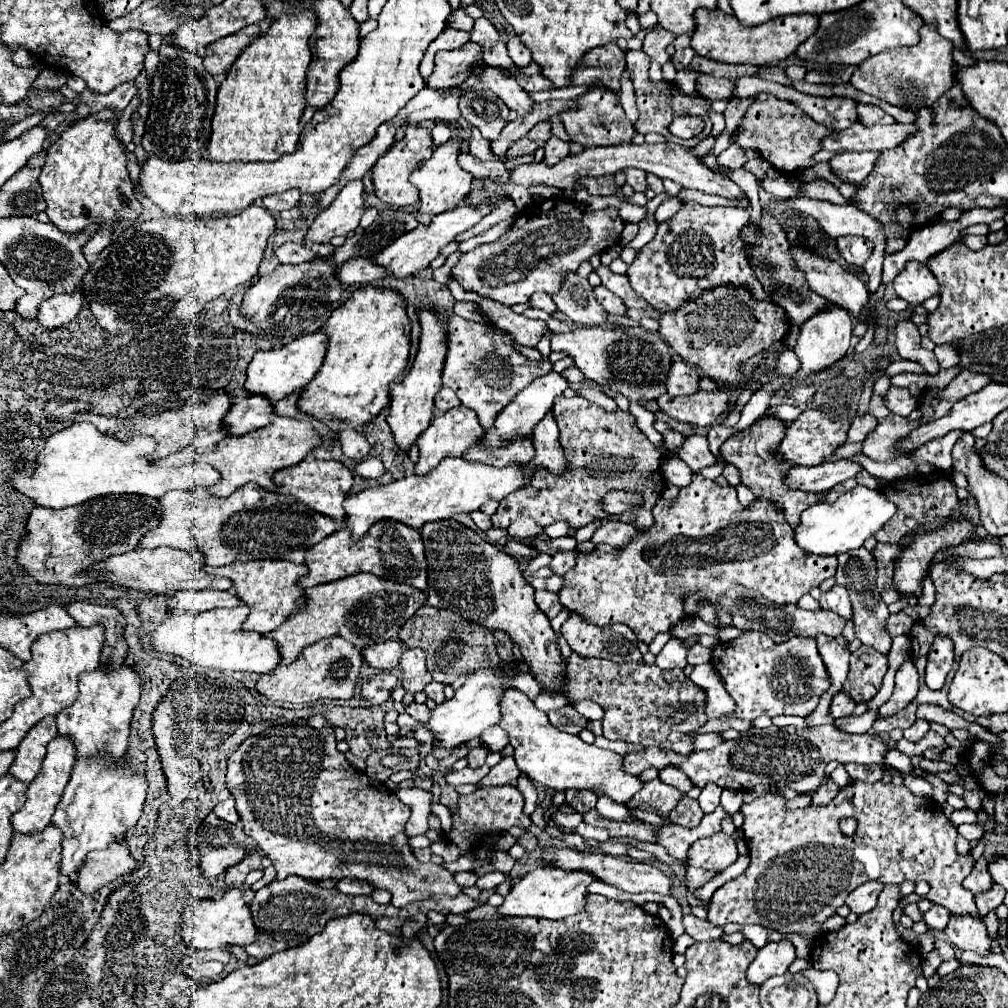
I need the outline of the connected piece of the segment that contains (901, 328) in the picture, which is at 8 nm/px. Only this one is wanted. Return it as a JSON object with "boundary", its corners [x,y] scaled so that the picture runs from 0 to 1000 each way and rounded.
{"boundary":[[[899,316],[899,318],[891,318],[887,322],[887,334],[889,334],[889,346],[893,350],[893,354],[903,356],[903,358],[911,358],[919,370],[931,370],[931,358],[927,354],[925,348],[919,348],[913,342],[913,330],[911,324]]]}

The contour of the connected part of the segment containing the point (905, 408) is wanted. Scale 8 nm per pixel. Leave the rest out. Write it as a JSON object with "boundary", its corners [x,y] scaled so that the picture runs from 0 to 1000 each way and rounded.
{"boundary":[[[883,384],[879,392],[879,404],[895,414],[901,414],[909,406],[909,396],[903,394],[901,386],[895,384]]]}

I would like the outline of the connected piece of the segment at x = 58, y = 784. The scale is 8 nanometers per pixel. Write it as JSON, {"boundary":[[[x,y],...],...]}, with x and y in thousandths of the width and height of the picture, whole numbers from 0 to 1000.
{"boundary":[[[58,729],[56,733],[52,733],[48,737],[48,747],[42,755],[40,767],[28,779],[26,797],[16,809],[12,809],[14,824],[18,824],[18,826],[38,826],[52,814],[52,807],[56,803],[56,797],[60,795],[60,789],[63,787],[63,781],[65,781],[67,773],[69,773],[69,765],[71,765],[73,755],[75,755],[75,739],[71,737],[71,733],[65,733],[63,729]]]}

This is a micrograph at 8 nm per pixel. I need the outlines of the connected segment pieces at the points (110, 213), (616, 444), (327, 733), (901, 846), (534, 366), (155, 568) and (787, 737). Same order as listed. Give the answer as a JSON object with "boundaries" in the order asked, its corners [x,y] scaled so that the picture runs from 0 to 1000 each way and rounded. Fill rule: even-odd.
{"boundaries":[[[[109,106],[89,112],[62,130],[46,150],[46,162],[40,172],[42,193],[48,203],[46,211],[65,231],[75,231],[89,221],[133,219],[141,209],[125,168],[127,154],[115,136],[115,118],[117,114]]],[[[560,392],[552,396],[548,408],[556,424],[556,441],[563,451],[563,467],[558,471],[548,471],[546,467],[532,471],[526,483],[504,491],[504,495],[496,499],[488,511],[488,521],[502,525],[516,513],[528,513],[538,523],[556,515],[565,517],[565,523],[579,523],[599,513],[597,495],[601,489],[619,485],[641,493],[641,517],[631,517],[631,523],[633,527],[643,525],[647,521],[645,505],[659,485],[659,475],[655,473],[657,449],[631,424],[631,416],[619,408],[603,410],[579,394],[563,396]]],[[[321,709],[274,719],[258,729],[246,731],[226,753],[224,781],[234,793],[234,805],[242,816],[242,826],[250,830],[260,848],[270,854],[274,872],[284,872],[286,868],[296,868],[310,876],[339,870],[361,872],[371,882],[387,884],[391,900],[403,900],[409,894],[427,892],[429,888],[448,890],[458,886],[458,880],[452,878],[444,862],[431,856],[417,856],[411,850],[401,822],[407,813],[407,801],[381,777],[373,777],[373,773],[367,773],[343,755],[341,747],[333,743],[331,721]]],[[[845,775],[843,779],[835,781],[835,783],[831,785],[831,789],[829,789],[821,799],[802,799],[802,801],[798,801],[798,803],[782,803],[780,797],[782,797],[780,791],[776,791],[776,789],[770,787],[770,785],[762,785],[760,789],[748,793],[746,797],[736,799],[736,803],[734,803],[734,805],[738,807],[736,826],[738,826],[738,830],[740,830],[740,836],[744,838],[744,860],[738,864],[738,868],[726,872],[726,874],[722,874],[722,876],[718,876],[718,878],[706,888],[706,896],[704,896],[704,900],[702,900],[702,914],[710,916],[710,918],[720,918],[720,916],[724,916],[724,914],[726,914],[726,916],[734,916],[734,918],[752,916],[752,918],[756,918],[756,920],[760,920],[760,922],[766,922],[766,924],[772,924],[772,926],[776,926],[776,928],[792,926],[792,928],[796,928],[796,930],[800,930],[800,932],[810,932],[810,930],[813,928],[815,916],[817,916],[821,910],[825,910],[825,908],[829,906],[829,900],[835,900],[835,898],[837,898],[837,894],[839,894],[839,890],[841,890],[843,884],[847,884],[851,878],[855,878],[855,876],[861,873],[871,874],[871,872],[873,872],[875,876],[895,876],[895,874],[899,874],[899,872],[903,872],[903,874],[921,874],[923,880],[925,880],[923,886],[921,886],[921,892],[923,892],[923,894],[927,894],[927,896],[931,896],[931,898],[937,898],[946,910],[954,910],[956,906],[960,906],[960,908],[966,910],[966,912],[974,912],[972,906],[970,906],[970,900],[968,900],[968,896],[966,896],[966,886],[964,886],[964,884],[958,884],[958,882],[954,880],[954,876],[952,876],[952,868],[960,868],[960,866],[962,866],[962,862],[964,862],[964,858],[966,858],[966,852],[964,852],[962,848],[958,848],[958,850],[950,848],[950,844],[948,844],[948,830],[950,830],[950,824],[948,824],[948,820],[944,818],[944,814],[935,807],[935,803],[931,801],[931,795],[921,793],[921,791],[909,791],[909,789],[907,789],[901,781],[897,781],[897,779],[885,779],[885,777],[877,777],[877,775],[869,775],[869,777]],[[837,811],[847,811],[847,813],[851,814],[851,822],[849,822],[849,826],[847,826],[845,830],[839,830],[839,828],[833,826],[831,816],[833,816],[833,813],[837,813]]],[[[446,313],[442,322],[444,348],[438,368],[438,382],[452,388],[458,402],[472,408],[480,428],[488,426],[492,412],[532,374],[548,368],[548,360],[534,360],[522,356],[510,344],[510,334],[494,326],[490,320],[462,318],[456,313]]],[[[155,543],[155,545],[131,545],[121,551],[109,551],[107,555],[95,559],[95,566],[105,566],[109,572],[105,578],[131,582],[143,588],[159,588],[159,590],[173,590],[179,584],[198,586],[198,584],[230,584],[230,576],[224,572],[206,570],[202,566],[202,551],[192,547],[181,547],[171,543]]],[[[812,719],[804,723],[790,723],[788,721],[762,721],[734,727],[734,731],[726,735],[718,735],[704,745],[688,745],[683,753],[671,749],[669,745],[659,745],[657,741],[639,741],[637,745],[625,745],[619,751],[621,765],[627,769],[635,769],[643,761],[659,763],[661,759],[675,761],[688,779],[694,783],[700,777],[710,777],[714,781],[724,781],[732,785],[740,785],[750,781],[752,777],[764,781],[784,781],[792,787],[808,787],[817,775],[817,761],[821,755],[833,757],[857,757],[857,759],[875,759],[883,739],[871,735],[869,731],[845,729],[833,725],[827,719]]]]}

